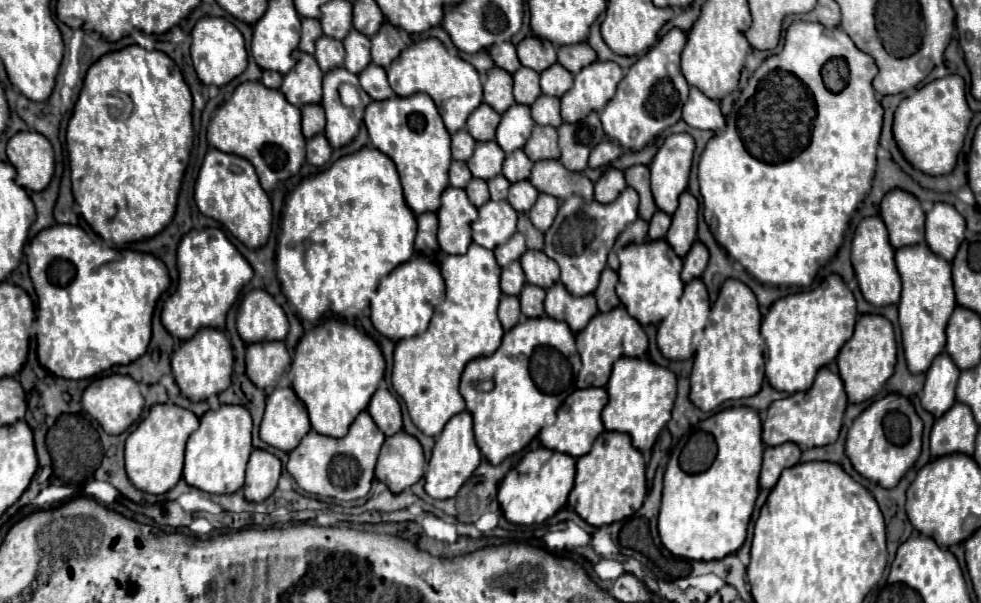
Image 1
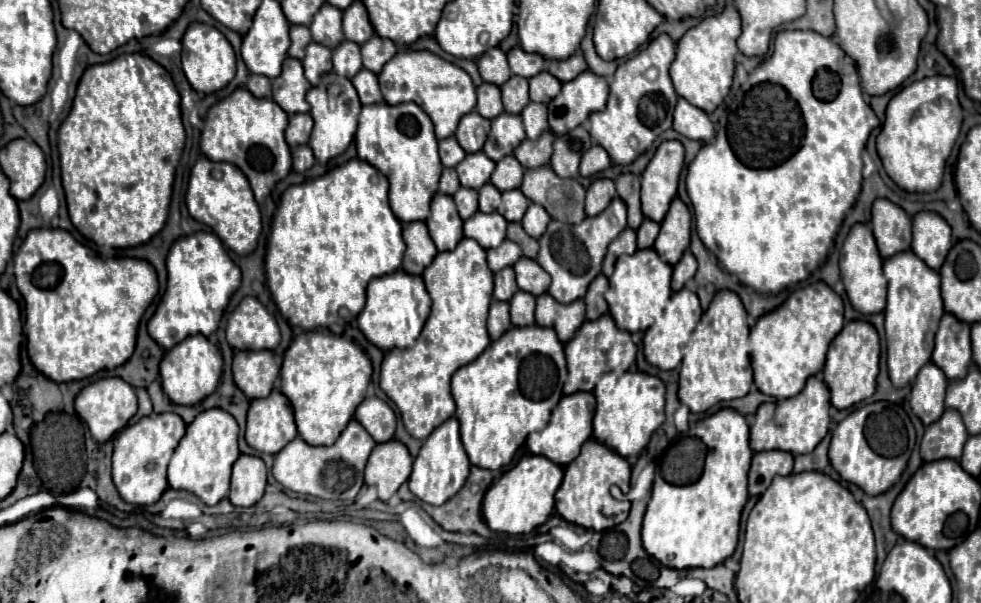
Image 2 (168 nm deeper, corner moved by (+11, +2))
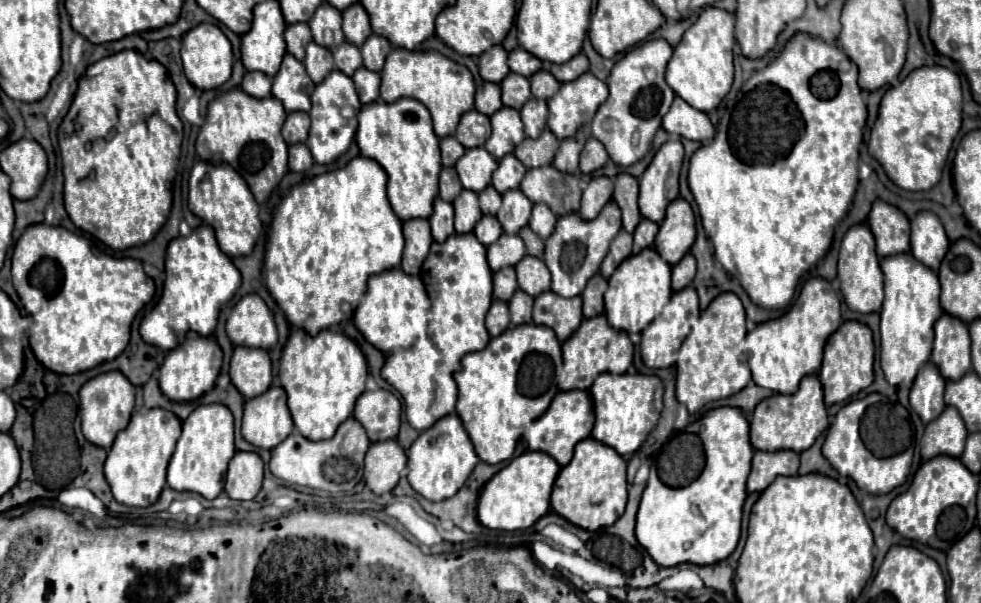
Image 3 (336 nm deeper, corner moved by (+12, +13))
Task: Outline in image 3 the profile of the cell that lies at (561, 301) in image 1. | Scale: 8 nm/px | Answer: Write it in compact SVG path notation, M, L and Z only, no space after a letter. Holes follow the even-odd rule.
M545 291L535 297L533 307L533 321L553 327L557 333L557 339L565 341L573 331L577 329L577 323L581 323L583 311L581 311L581 297L565 299L553 291Z

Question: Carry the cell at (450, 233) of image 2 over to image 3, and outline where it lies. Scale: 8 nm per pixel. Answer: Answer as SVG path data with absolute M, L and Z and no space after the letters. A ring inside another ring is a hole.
M437 197L433 201L433 215L429 217L429 223L431 223L433 239L437 243L443 243L449 235L455 233L455 229L453 229L453 205L443 201L441 197Z

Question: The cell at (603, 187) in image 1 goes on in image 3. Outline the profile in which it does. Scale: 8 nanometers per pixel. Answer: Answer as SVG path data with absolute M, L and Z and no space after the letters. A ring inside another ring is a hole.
M593 177L583 191L579 215L583 219L595 219L597 213L603 209L603 205L611 199L611 195L613 195L613 181L609 177Z

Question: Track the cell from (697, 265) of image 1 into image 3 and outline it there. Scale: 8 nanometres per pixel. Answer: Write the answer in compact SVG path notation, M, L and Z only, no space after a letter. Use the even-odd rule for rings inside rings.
M687 253L677 265L673 265L673 291L681 291L683 287L691 285L695 277L695 257Z

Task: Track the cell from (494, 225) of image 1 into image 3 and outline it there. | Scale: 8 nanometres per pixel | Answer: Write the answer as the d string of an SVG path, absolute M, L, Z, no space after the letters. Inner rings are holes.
M483 215L483 217L477 221L473 233L475 233L477 239L487 247L489 243L493 243L493 241L499 239L499 235L503 233L503 227L501 227L501 223L497 223L497 217L493 217L493 215Z

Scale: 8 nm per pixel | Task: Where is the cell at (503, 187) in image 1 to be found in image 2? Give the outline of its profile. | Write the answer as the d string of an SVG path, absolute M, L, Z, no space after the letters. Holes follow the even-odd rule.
M486 184L482 186L482 190L478 190L480 194L480 210L482 212L490 212L490 210L496 210L498 208L498 202L500 202L500 192L494 188L494 184Z

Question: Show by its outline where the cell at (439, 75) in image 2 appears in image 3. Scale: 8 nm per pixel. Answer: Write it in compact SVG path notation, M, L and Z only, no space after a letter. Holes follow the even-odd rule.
M399 47L393 49L385 59L385 67L381 71L381 99L391 103L401 97L421 101L433 117L433 129L437 137L445 137L453 135L461 115L473 109L475 81L465 65L447 59L439 51L421 51L421 49L409 51Z

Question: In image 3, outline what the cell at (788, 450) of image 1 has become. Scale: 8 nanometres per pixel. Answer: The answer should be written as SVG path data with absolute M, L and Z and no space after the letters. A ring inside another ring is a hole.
M789 449L755 451L753 465L747 479L747 491L763 491L779 475L797 475L799 455Z

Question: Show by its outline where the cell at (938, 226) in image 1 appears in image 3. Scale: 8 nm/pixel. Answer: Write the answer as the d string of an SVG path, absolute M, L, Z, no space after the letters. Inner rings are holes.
M919 211L911 219L911 251L921 259L921 263L929 263L933 271L939 269L943 255L949 249L949 239L945 235L943 223L931 211Z

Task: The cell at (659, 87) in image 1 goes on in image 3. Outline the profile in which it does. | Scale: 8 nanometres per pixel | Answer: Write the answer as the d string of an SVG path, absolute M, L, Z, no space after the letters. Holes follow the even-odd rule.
M665 39L645 41L627 51L607 77L609 97L591 121L591 135L603 143L609 157L621 167L639 161L649 151L651 139L675 99L675 91L665 81L665 67L671 53L673 47Z

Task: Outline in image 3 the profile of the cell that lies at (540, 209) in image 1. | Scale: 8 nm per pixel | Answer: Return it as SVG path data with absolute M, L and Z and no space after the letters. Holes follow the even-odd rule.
M535 203L533 213L529 219L529 227L541 237L547 239L549 231L553 231L553 223L557 221L557 215L545 205L545 203Z

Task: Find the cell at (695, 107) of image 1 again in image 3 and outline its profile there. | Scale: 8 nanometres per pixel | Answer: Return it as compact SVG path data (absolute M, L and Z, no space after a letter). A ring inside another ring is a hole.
M675 97L669 113L663 117L663 129L673 137L687 137L693 141L711 141L715 135L707 113L691 107L681 97Z

